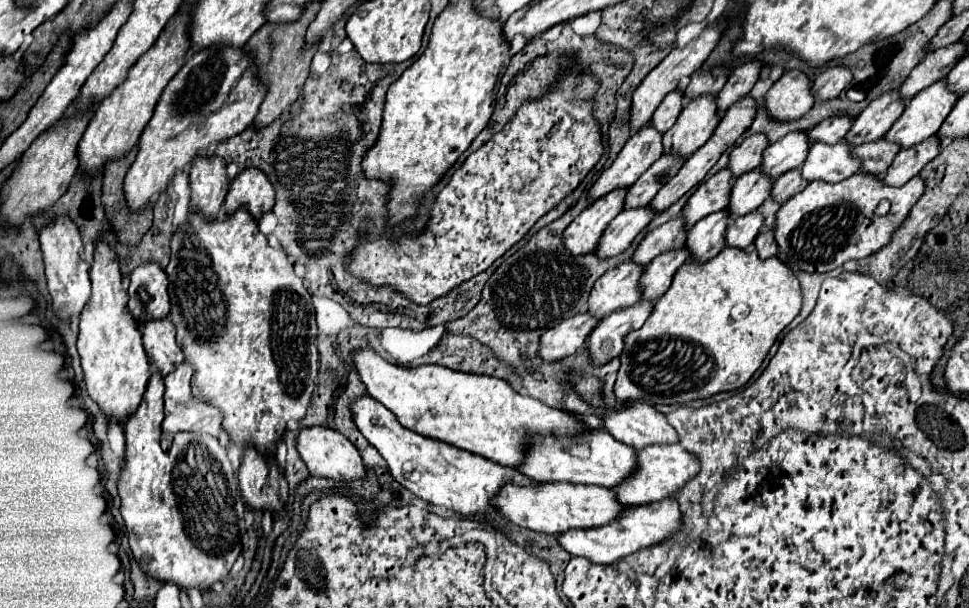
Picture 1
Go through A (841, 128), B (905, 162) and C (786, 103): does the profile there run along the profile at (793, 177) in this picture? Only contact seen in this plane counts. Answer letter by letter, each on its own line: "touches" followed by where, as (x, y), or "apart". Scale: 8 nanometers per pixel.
A: apart
B: apart
C: apart

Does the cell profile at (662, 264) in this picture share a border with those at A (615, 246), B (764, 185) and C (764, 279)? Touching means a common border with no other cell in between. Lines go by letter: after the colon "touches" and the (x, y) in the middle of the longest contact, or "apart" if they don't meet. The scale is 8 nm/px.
A: apart
B: apart
C: touches (671, 280)

